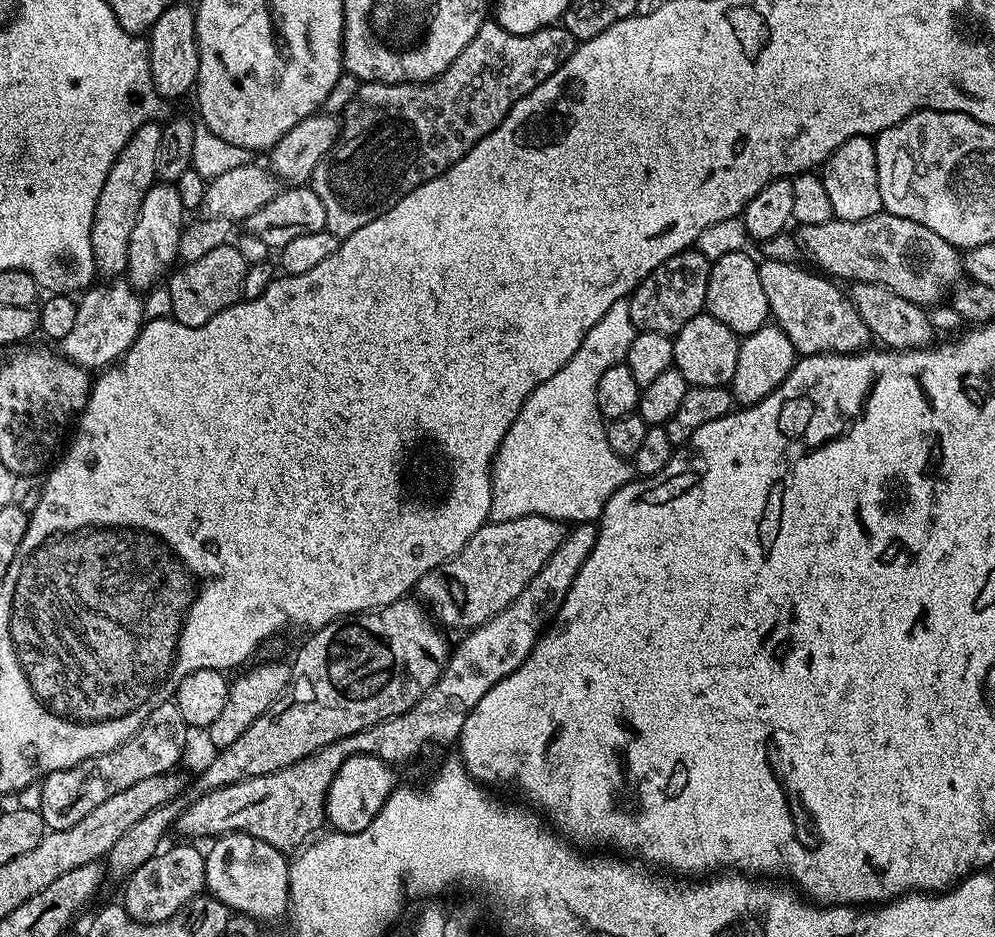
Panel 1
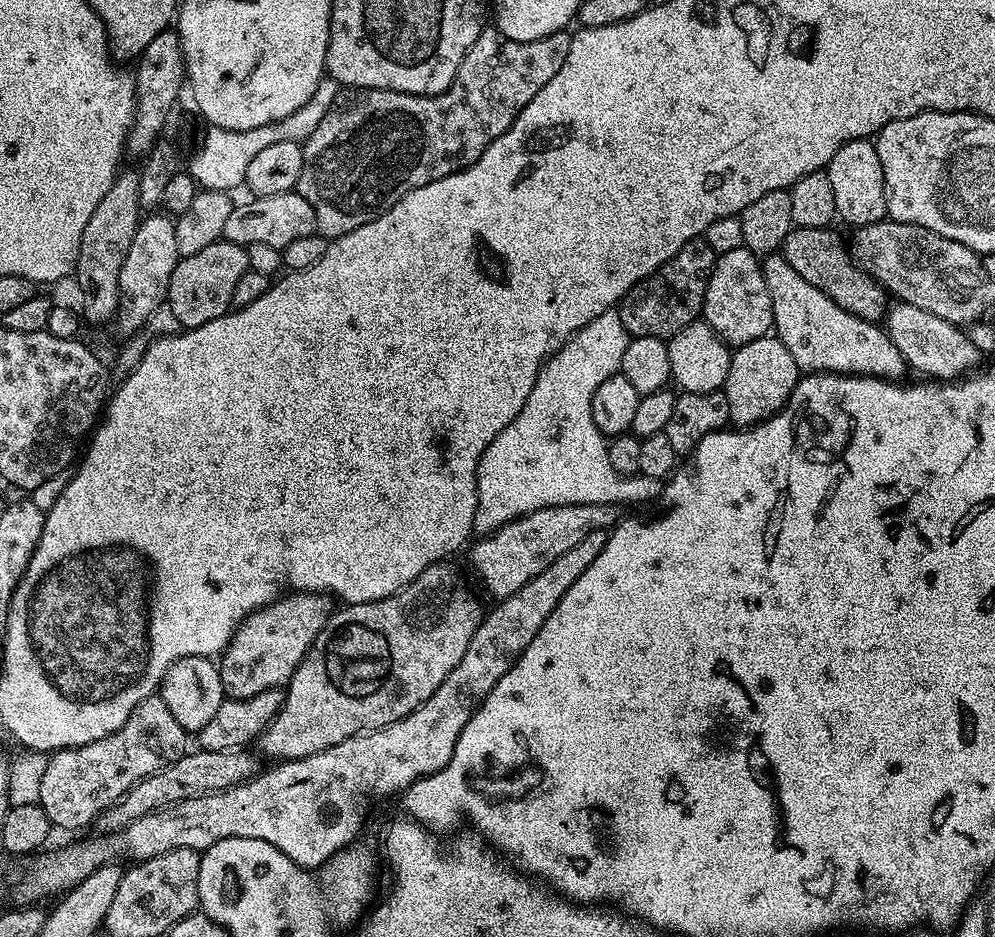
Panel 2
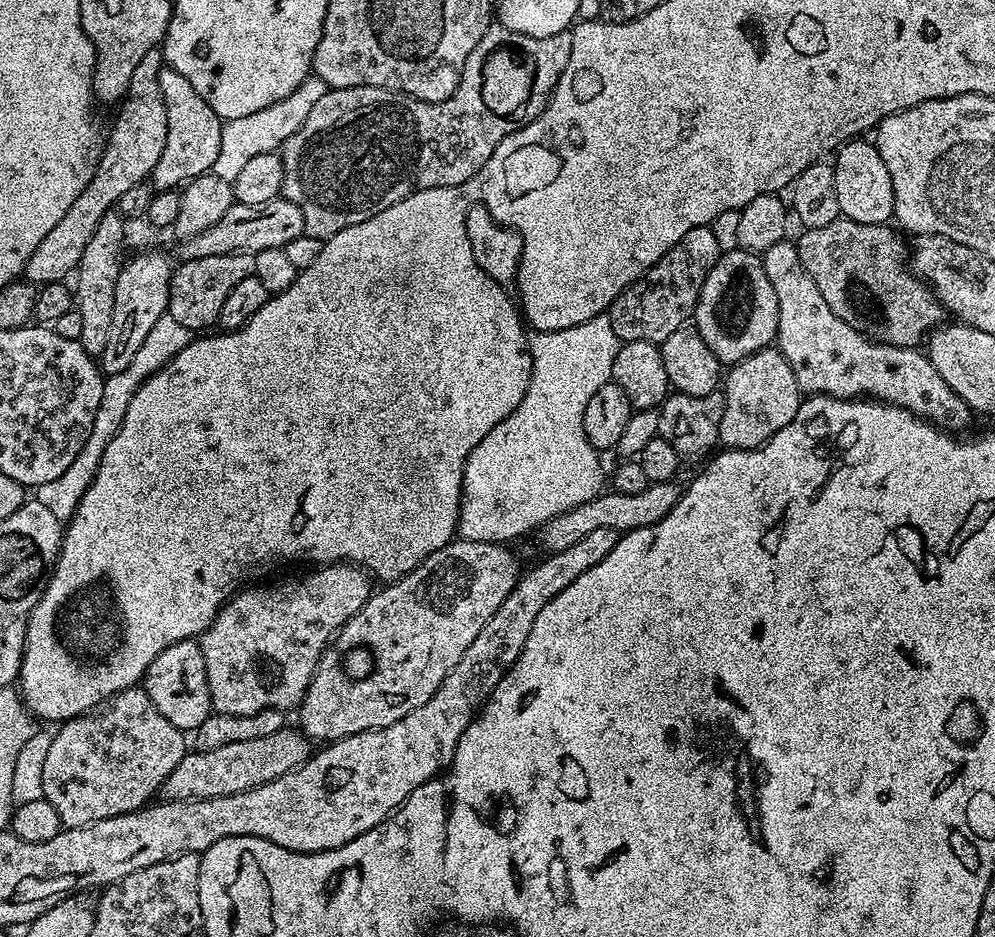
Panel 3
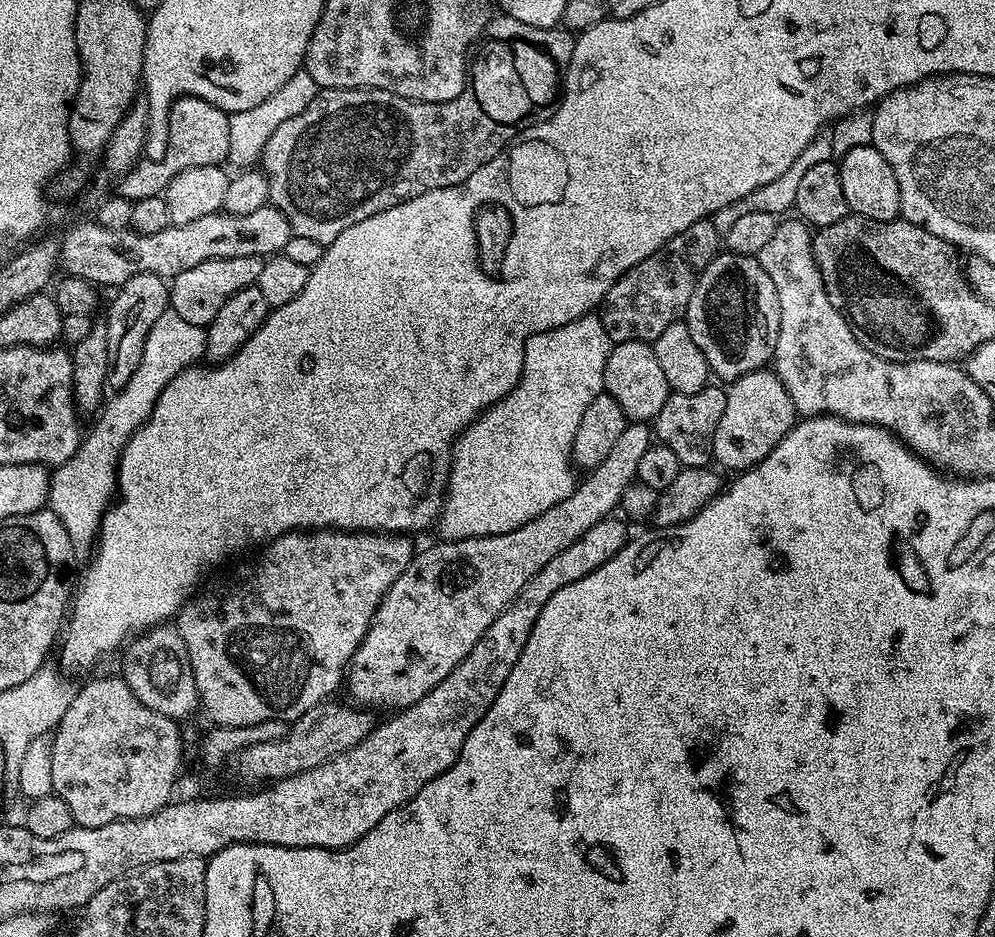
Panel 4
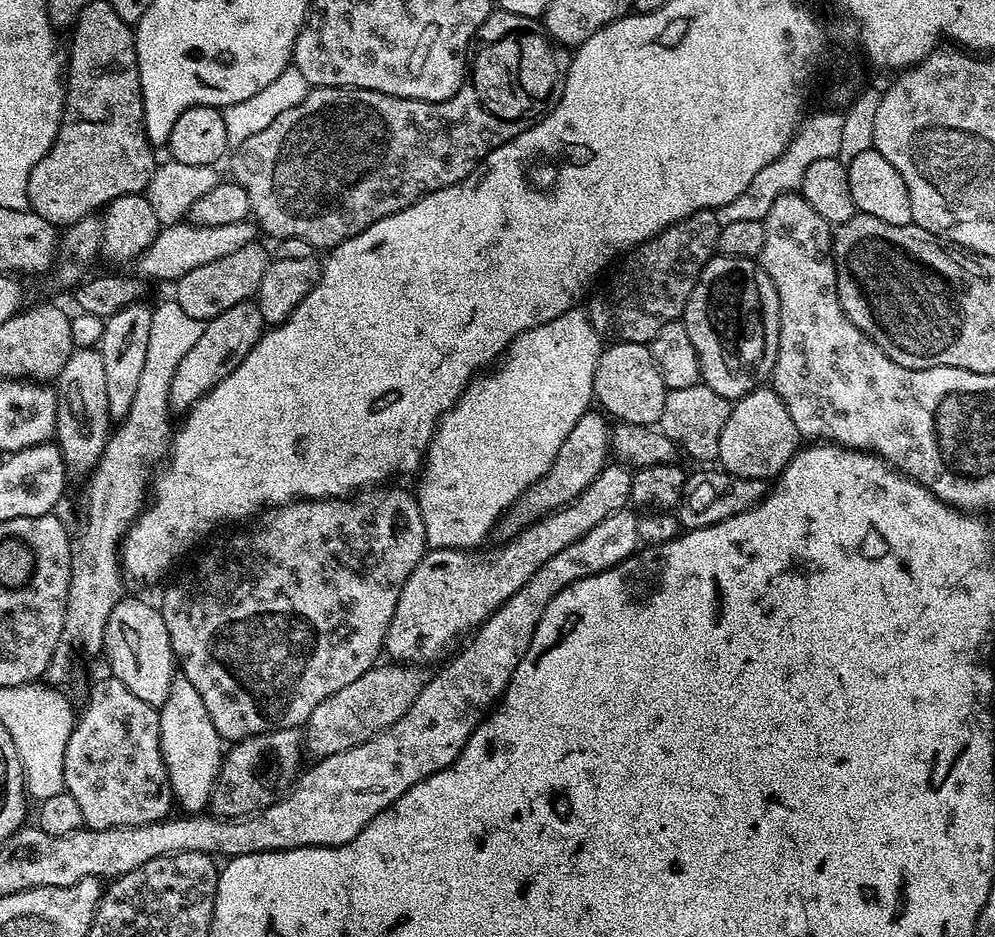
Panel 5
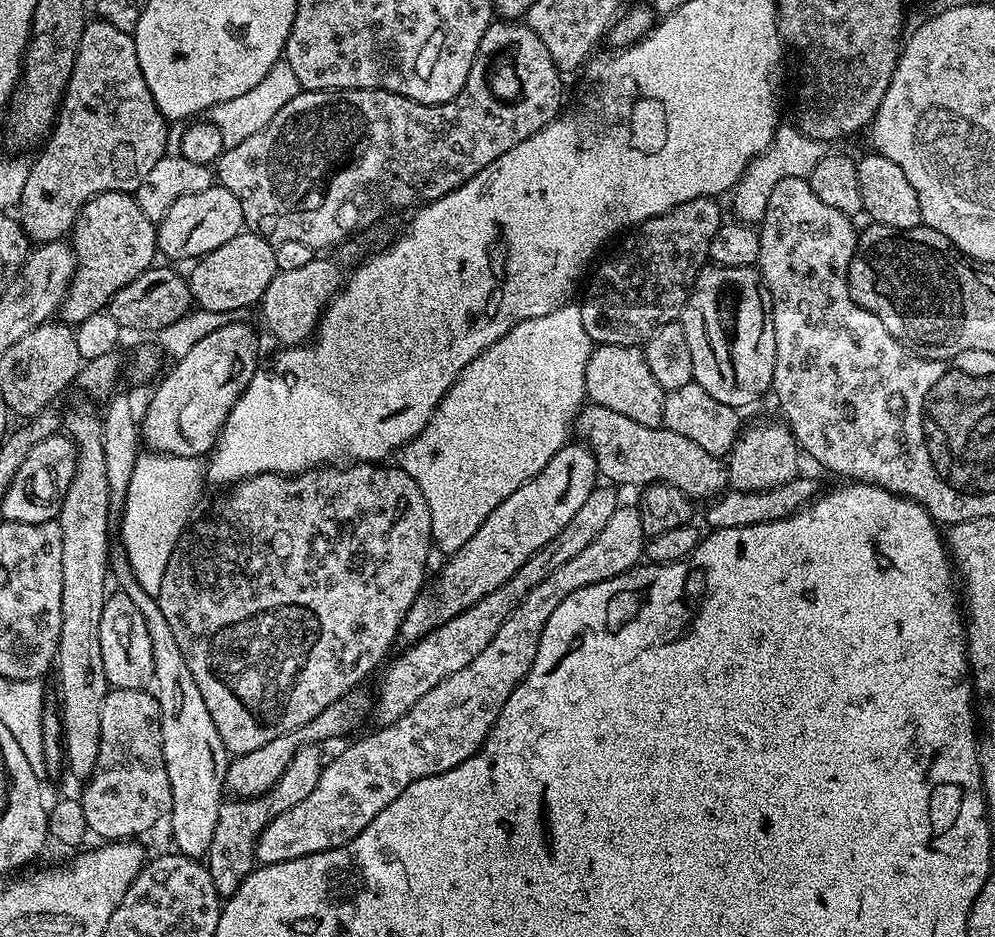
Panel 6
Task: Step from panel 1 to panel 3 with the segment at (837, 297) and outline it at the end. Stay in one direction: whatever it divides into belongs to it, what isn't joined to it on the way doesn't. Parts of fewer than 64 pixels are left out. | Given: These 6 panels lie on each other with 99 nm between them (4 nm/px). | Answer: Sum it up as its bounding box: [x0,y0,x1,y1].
[762,238,974,430]

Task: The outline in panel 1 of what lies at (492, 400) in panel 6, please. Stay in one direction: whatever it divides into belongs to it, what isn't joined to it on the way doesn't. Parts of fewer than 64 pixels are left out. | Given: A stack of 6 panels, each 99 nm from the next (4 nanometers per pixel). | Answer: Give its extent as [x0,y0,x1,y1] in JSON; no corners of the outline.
[489,299,636,522]

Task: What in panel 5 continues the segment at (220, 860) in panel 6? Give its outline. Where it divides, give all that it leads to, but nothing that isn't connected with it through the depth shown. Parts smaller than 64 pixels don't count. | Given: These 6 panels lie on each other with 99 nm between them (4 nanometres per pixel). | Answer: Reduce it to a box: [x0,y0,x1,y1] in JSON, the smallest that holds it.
[210,728,306,818]

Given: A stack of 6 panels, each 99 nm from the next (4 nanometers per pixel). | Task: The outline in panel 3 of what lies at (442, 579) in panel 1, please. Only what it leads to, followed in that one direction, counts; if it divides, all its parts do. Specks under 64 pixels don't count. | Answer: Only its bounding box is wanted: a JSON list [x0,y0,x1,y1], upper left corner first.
[534,482,681,554]

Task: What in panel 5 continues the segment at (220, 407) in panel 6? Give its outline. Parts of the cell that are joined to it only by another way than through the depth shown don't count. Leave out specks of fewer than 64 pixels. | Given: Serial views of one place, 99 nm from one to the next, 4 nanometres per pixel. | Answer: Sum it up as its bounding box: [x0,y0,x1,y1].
[168,302,266,414]

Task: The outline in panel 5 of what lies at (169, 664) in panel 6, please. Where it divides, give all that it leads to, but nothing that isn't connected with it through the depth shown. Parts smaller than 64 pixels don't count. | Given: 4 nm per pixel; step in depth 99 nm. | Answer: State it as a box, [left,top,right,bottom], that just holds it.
[158,674,222,813]

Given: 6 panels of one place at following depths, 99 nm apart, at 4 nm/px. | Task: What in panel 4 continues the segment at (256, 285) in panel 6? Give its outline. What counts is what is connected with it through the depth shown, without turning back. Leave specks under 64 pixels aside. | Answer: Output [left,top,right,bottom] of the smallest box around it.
[168,256,264,328]

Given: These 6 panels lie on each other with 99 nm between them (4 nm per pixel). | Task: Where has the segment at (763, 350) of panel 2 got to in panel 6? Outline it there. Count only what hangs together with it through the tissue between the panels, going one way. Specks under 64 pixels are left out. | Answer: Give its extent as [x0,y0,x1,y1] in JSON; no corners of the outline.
[726,420,801,492]

